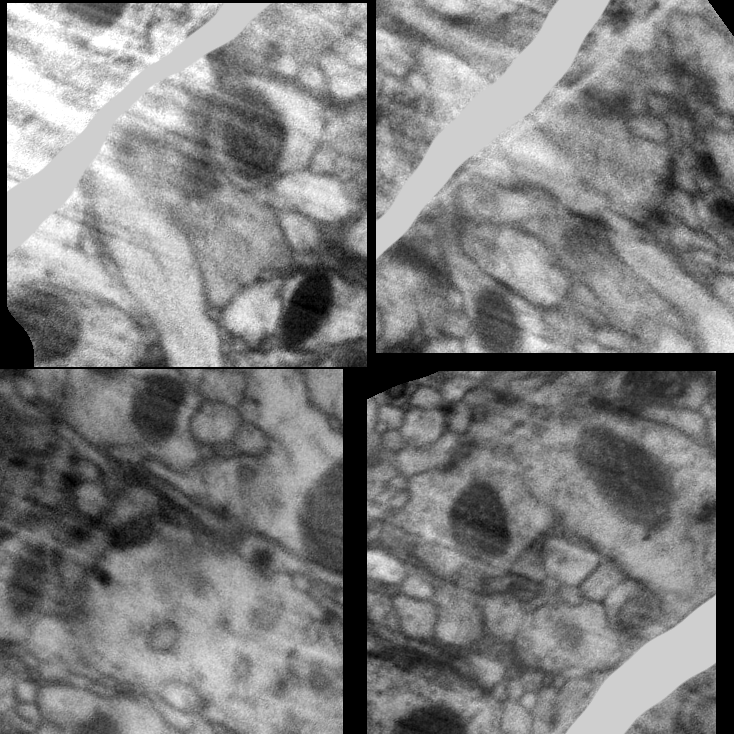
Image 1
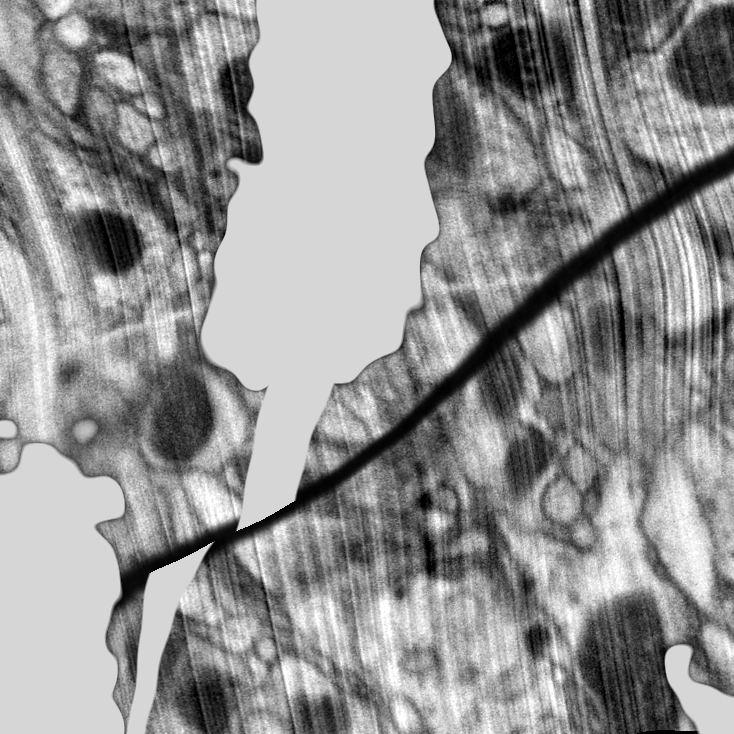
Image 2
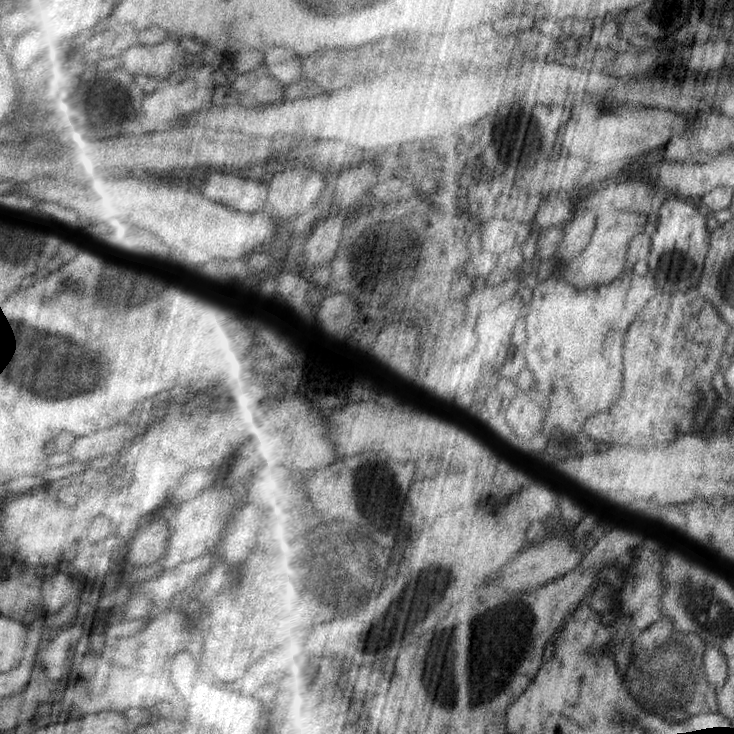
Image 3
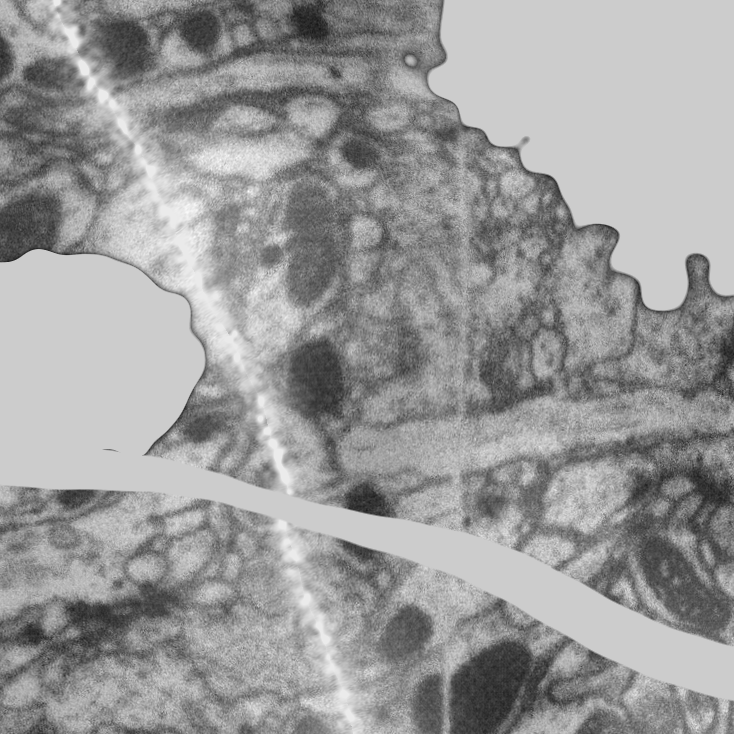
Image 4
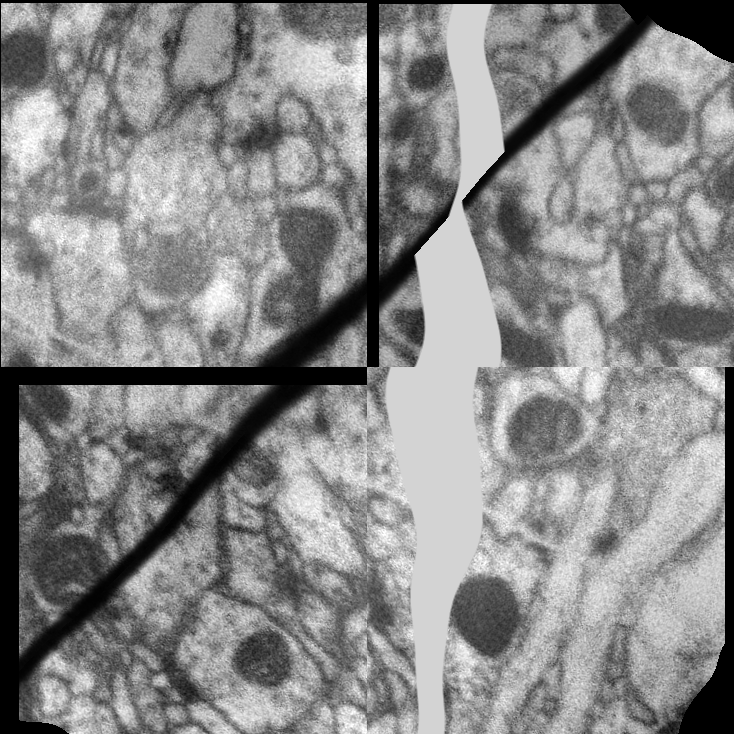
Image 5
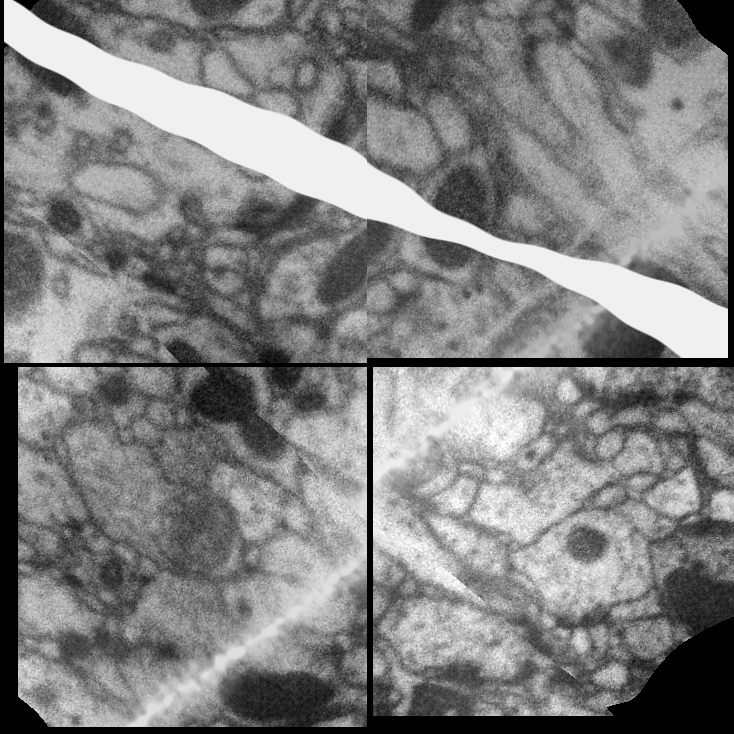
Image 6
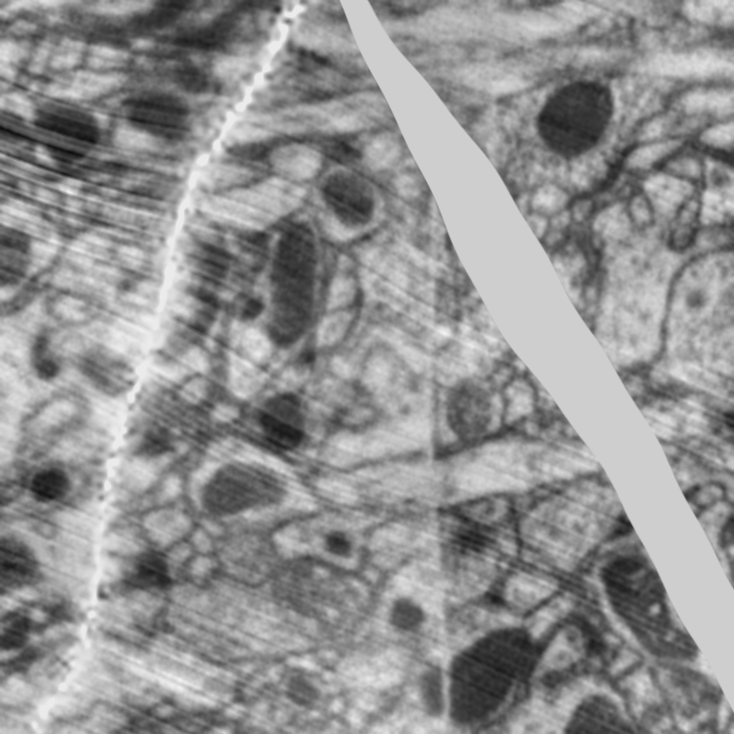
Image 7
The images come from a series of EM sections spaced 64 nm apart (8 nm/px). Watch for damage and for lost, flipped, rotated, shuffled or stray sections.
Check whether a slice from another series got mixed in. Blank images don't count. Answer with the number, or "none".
none

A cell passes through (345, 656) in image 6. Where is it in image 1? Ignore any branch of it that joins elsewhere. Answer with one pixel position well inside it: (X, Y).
(384, 48)

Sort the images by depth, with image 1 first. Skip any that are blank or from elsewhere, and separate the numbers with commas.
1, 2, 5, 6, 7, 4, 3

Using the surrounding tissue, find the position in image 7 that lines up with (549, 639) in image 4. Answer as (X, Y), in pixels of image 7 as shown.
(543, 627)

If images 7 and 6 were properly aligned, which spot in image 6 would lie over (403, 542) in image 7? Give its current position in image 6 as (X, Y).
(302, 562)

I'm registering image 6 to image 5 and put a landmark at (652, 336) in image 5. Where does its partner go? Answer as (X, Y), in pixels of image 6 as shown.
(424, 52)

